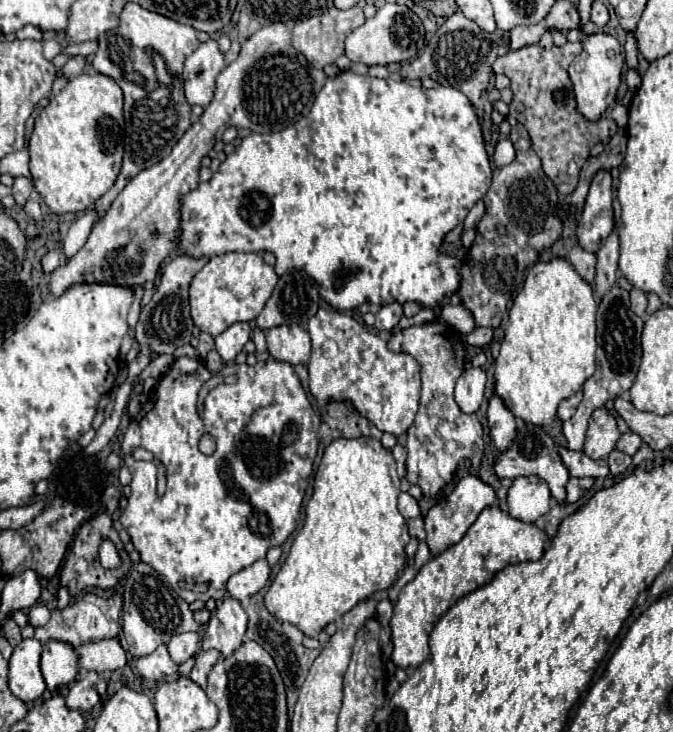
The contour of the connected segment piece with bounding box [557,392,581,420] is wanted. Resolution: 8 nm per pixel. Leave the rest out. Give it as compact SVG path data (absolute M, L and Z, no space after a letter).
M577 392L577 394L569 396L569 398L565 398L565 400L559 404L557 416L559 416L561 420L569 420L569 418L573 416L573 412L575 412L575 406L577 406L579 402L581 402L581 392Z

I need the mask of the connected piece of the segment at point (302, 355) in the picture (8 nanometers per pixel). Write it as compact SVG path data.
M299 324L291 326L277 326L267 330L267 352L279 360L289 364L307 364L311 356L311 338L307 336L307 330L303 330Z

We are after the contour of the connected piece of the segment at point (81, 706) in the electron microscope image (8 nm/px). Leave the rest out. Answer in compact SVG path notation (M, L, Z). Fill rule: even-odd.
M87 672L83 678L75 680L65 696L65 704L71 710L81 710L81 712L89 712L99 700L99 692L97 692L97 684L101 682L101 676L97 672Z

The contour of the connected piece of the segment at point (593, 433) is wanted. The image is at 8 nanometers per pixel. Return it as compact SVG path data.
M599 408L593 412L593 416L589 420L583 454L587 454L593 460L607 458L609 452L615 448L619 436L621 436L621 432L617 430L615 416L611 416L607 408Z

